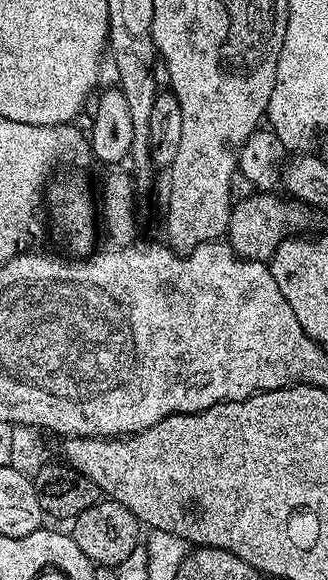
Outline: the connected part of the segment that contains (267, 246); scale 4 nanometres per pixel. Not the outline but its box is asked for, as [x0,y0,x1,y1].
[227,191,312,262]

